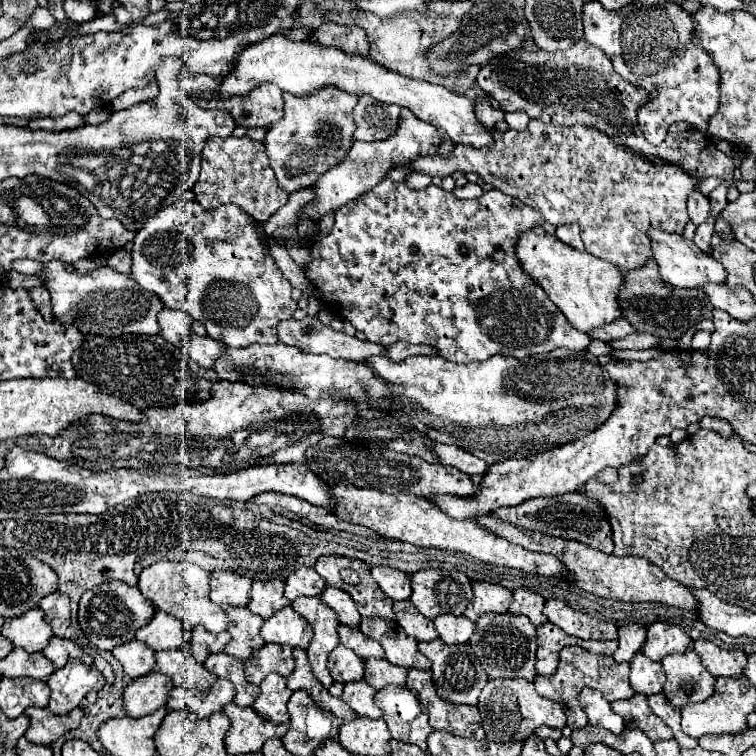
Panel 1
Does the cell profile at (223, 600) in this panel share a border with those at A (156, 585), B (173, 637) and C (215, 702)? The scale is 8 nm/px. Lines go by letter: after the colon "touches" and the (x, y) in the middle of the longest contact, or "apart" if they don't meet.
A: touches (214, 602)
B: apart
C: apart

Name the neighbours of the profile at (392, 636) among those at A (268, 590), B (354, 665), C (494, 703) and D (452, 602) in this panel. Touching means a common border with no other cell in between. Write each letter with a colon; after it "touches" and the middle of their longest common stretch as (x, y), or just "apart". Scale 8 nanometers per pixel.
A: apart
B: apart
C: apart
D: apart

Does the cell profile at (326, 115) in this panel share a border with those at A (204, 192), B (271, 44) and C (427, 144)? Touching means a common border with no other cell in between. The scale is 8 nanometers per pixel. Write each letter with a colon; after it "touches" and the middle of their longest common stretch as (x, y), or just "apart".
A: touches (273, 170)
B: touches (321, 88)
C: touches (335, 164)

